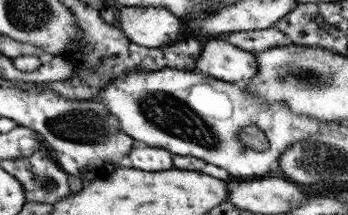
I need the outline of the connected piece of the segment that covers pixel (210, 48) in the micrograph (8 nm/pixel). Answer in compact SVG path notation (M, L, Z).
M209 37L198 56L198 73L206 73L218 80L241 85L258 74L256 55L226 42L224 37Z

